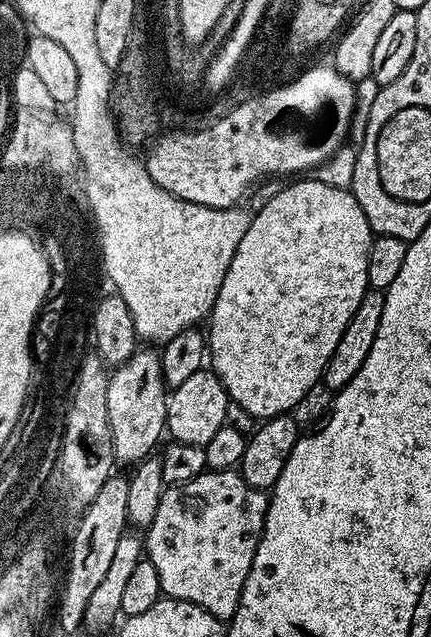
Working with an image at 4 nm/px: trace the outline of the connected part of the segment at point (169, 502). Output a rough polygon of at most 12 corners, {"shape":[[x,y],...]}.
{"shape":[[236,470],[165,487],[161,593],[231,620],[267,491]]}

